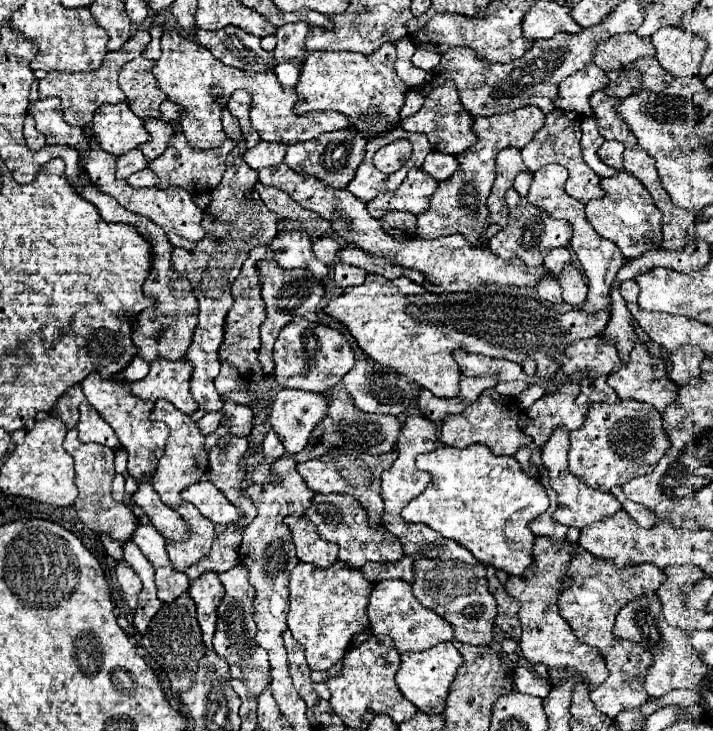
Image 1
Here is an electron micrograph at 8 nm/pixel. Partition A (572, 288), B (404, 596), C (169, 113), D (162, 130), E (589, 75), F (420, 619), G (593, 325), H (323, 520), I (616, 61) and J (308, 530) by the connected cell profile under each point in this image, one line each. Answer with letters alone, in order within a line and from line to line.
A
B F
C
D
E
G
H
I
J

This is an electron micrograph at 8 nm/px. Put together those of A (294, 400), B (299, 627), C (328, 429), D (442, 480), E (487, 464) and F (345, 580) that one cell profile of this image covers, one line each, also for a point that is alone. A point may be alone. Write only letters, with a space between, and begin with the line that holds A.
A
B F
C
D E

